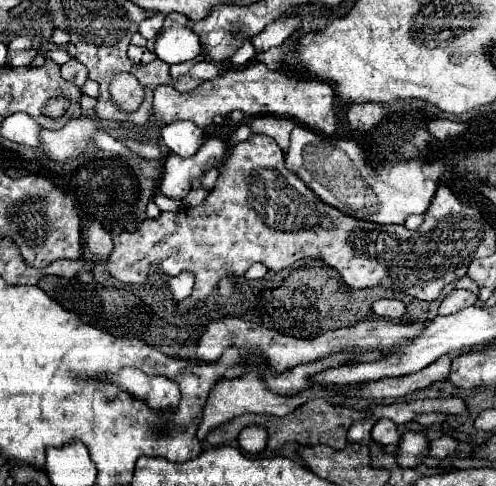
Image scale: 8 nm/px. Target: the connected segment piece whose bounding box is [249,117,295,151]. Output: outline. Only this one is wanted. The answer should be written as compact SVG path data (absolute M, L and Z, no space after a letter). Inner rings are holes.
M255 117L251 119L249 127L251 127L251 133L265 133L273 137L277 145L283 151L287 151L285 147L289 147L289 135L291 135L291 129L295 127L295 121L285 117Z

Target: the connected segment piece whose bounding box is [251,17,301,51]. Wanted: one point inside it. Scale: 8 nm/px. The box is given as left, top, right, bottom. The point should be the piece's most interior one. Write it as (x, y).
(278, 31)

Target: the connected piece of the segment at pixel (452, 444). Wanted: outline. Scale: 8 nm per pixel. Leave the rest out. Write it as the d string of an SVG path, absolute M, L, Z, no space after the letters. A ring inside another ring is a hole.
M447 435L429 441L429 457L443 459L447 455L453 455L455 449L457 449L457 441L453 437L447 437Z

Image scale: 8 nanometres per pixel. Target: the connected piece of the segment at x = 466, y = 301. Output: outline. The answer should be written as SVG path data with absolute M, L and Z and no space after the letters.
M455 289L443 299L443 303L439 307L439 315L451 315L451 313L457 313L457 311L461 311L461 309L465 309L465 307L475 303L475 295L462 290Z

